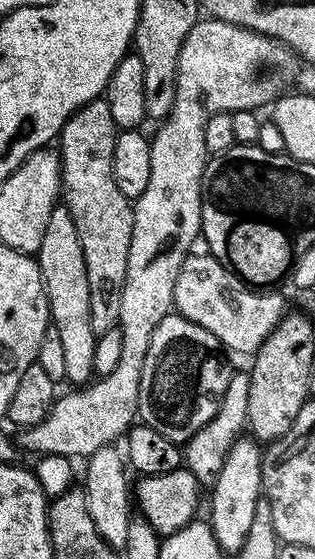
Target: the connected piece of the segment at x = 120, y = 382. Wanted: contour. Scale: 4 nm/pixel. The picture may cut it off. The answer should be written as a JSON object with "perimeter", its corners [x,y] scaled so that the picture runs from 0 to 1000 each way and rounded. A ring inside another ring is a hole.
{"perimeter":[[[673,30],[629,32],[625,43],[606,52],[606,59],[594,59],[594,73],[581,73],[581,88],[568,95],[568,123],[562,125],[562,150],[556,152],[556,188],[543,195],[543,202],[530,211],[508,215],[498,236],[479,242],[479,317],[467,322],[467,338],[454,345],[454,352],[441,352],[422,363],[422,408],[416,410],[416,445],[403,451],[403,503],[390,503],[390,533],[378,544],[378,574],[371,583],[384,587],[390,596],[390,633],[378,637],[378,653],[365,653],[365,660],[352,660],[352,667],[317,673],[305,682],[286,683],[279,689],[260,691],[254,696],[219,696],[210,703],[184,705],[181,716],[162,725],[162,732],[149,739],[149,746],[137,746],[137,753],[124,753],[124,760],[108,764],[83,764],[63,773],[60,800],[70,809],[95,807],[105,818],[133,818],[140,814],[197,814],[213,821],[235,825],[279,823],[286,814],[298,814],[314,803],[368,794],[375,787],[394,780],[397,773],[422,762],[438,748],[435,726],[441,725],[441,682],[454,674],[454,646],[467,646],[467,623],[479,619],[479,603],[492,596],[492,589],[505,589],[505,574],[517,574],[517,567],[530,567],[549,555],[549,526],[556,524],[556,503],[568,496],[568,481],[581,474],[590,456],[616,447],[613,433],[629,433],[638,420],[638,326],[644,324],[644,309],[657,290],[657,272],[644,259],[644,231],[657,231],[657,216],[670,216],[670,209],[737,202],[743,199],[816,199],[829,190],[863,186],[892,175],[921,161],[917,156],[943,141],[943,113],[949,114],[949,100],[924,89],[905,77],[889,77],[883,70],[863,70],[844,63],[810,59],[781,48],[762,48],[743,41],[724,41],[705,34],[679,34]]]}

